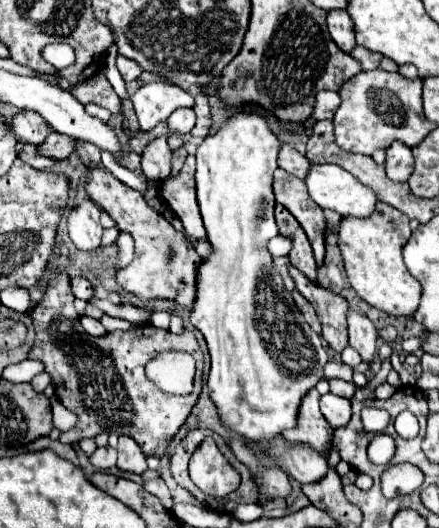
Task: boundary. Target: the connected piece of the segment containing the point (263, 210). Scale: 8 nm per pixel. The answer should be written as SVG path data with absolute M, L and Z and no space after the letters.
M244 112L232 116L216 134L204 138L204 142L196 150L196 200L200 206L202 222L212 252L206 258L202 258L198 266L196 300L190 312L190 322L194 328L202 332L208 344L208 352L212 358L212 368L208 374L208 394L218 408L218 418L234 434L254 444L270 442L276 436L280 436L286 428L296 426L302 396L308 394L308 390L312 390L320 380L324 380L324 366L328 362L326 348L322 346L320 336L310 328L310 324L308 328L304 326L303 330L300 330L300 322L296 322L296 318L304 318L304 316L294 304L292 294L284 290L284 284L280 282L280 290L272 290L268 282L260 282L258 278L260 268L274 268L272 254L268 252L266 244L270 238L278 236L278 226L274 220L276 202L272 194L272 174L278 168L276 164L278 150L280 150L280 142L268 128L266 120L262 116L244 114Z

